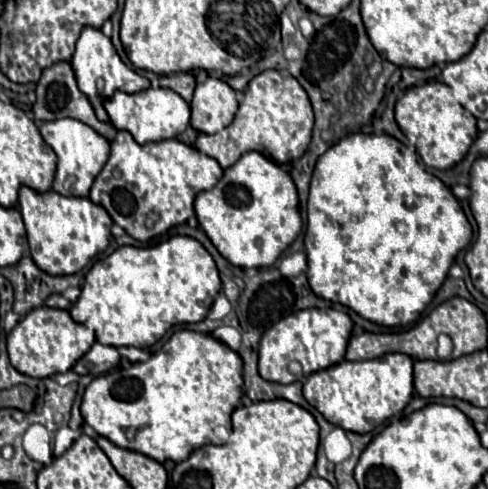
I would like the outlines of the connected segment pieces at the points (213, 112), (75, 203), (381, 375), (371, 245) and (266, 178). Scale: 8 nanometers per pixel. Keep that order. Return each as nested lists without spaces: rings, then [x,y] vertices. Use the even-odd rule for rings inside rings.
[[[208,77],[204,83],[198,83],[192,109],[192,127],[200,133],[218,133],[228,127],[236,115],[238,99],[236,91],[218,77]]]
[[[20,187],[20,197],[18,197],[18,209],[22,213],[24,225],[26,225],[26,236],[28,245],[30,245],[30,255],[34,263],[50,273],[50,275],[70,275],[80,271],[96,253],[104,251],[110,241],[110,227],[112,219],[108,217],[106,209],[102,205],[96,205],[88,197],[64,197],[56,191],[46,191],[38,193],[30,187]]]
[[[386,353],[364,361],[340,361],[328,369],[308,375],[304,381],[304,397],[330,423],[344,431],[368,433],[386,419],[398,415],[412,399],[414,369],[410,363],[414,363],[414,359],[404,353]]]
[[[350,133],[318,157],[310,183],[308,227],[304,237],[308,283],[318,297],[350,307],[360,317],[380,325],[408,325],[424,313],[446,279],[454,257],[470,239],[472,227],[458,199],[398,139],[386,133]]]
[[[248,151],[210,189],[200,191],[194,209],[198,223],[214,247],[236,267],[270,267],[302,229],[298,189],[292,177],[272,159]]]

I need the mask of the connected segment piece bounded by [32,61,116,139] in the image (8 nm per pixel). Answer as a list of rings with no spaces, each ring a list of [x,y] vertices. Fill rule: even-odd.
[[[58,61],[56,65],[50,65],[48,69],[44,69],[44,73],[38,81],[38,87],[36,87],[36,103],[34,103],[32,111],[34,111],[36,121],[52,121],[52,119],[60,119],[60,117],[74,117],[74,119],[80,119],[82,123],[90,125],[92,129],[96,129],[100,135],[104,135],[108,139],[114,139],[114,135],[116,135],[116,129],[110,123],[102,123],[102,121],[96,119],[96,113],[92,109],[92,103],[88,101],[88,95],[84,95],[78,89],[70,61]]]

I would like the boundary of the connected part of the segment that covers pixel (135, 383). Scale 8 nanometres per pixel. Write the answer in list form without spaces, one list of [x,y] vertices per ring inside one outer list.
[[[176,331],[148,361],[128,363],[96,377],[82,399],[82,417],[92,423],[92,429],[98,435],[104,435],[118,447],[144,453],[160,463],[166,459],[184,461],[194,449],[202,445],[220,445],[222,437],[216,435],[216,429],[222,427],[230,431],[230,413],[238,407],[242,397],[242,357],[232,351],[226,343],[214,339],[212,335],[196,331]]]

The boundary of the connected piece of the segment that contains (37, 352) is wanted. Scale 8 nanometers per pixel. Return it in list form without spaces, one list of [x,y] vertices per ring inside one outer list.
[[[48,305],[28,311],[28,315],[8,333],[10,363],[24,375],[50,377],[54,373],[66,373],[96,341],[92,329],[84,323],[76,323],[68,311],[52,309]]]

